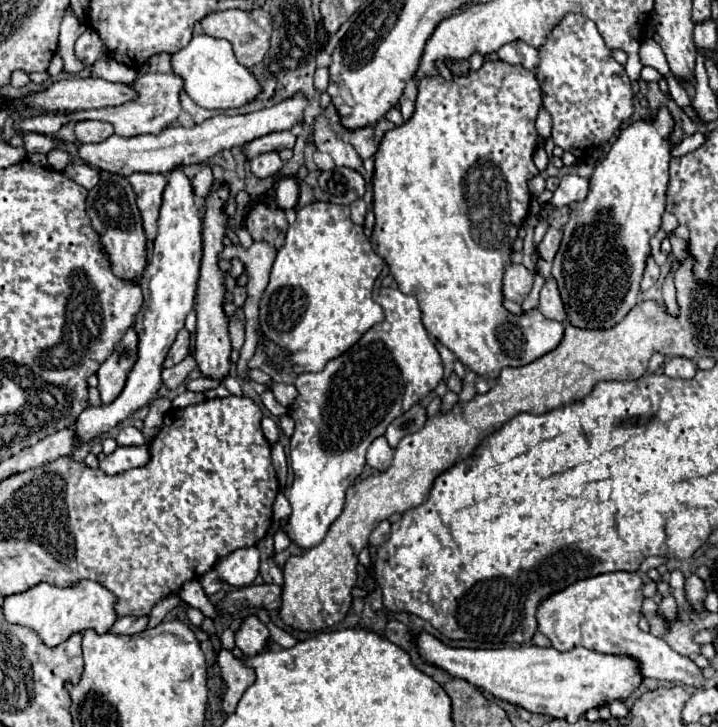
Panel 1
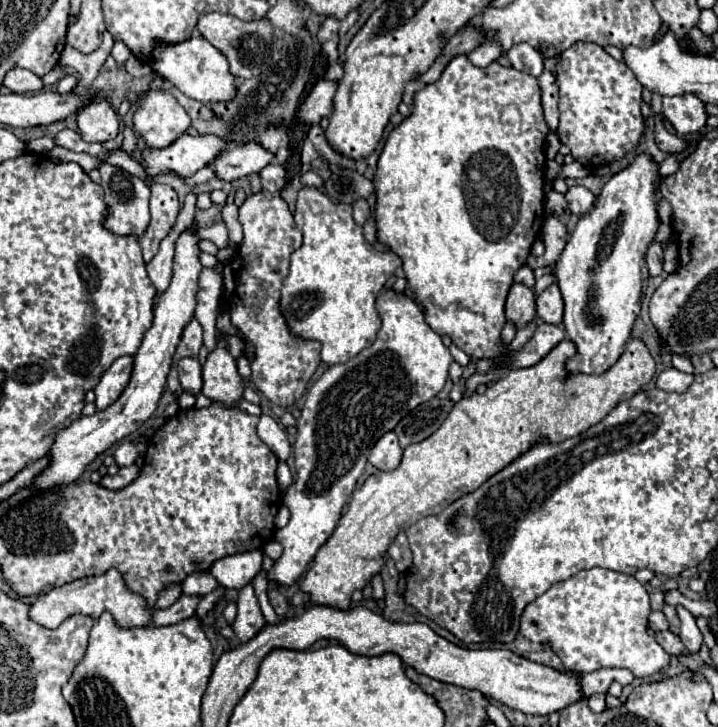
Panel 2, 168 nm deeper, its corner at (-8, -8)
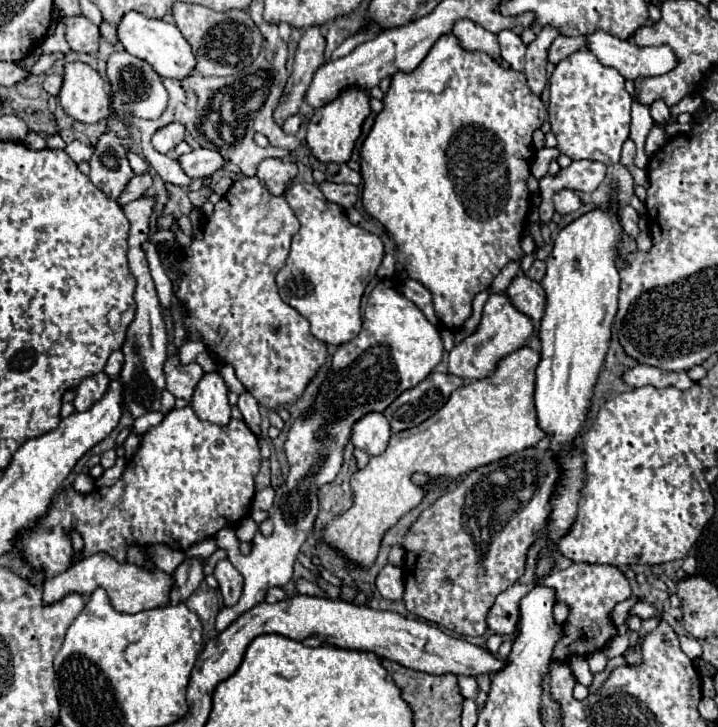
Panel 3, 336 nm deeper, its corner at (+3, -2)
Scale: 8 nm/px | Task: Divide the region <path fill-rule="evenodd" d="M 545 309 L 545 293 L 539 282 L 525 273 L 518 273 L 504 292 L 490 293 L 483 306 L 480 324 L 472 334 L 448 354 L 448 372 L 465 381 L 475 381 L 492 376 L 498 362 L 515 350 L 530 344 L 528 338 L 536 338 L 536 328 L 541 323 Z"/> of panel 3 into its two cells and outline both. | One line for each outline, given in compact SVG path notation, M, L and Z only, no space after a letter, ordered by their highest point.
M520 272L512 278L504 294L508 296L516 310L526 314L533 325L538 327L545 309L545 293L539 282Z
M504 292L490 293L483 306L480 324L476 330L466 336L460 344L455 345L448 354L447 373L459 376L465 381L475 381L492 376L502 358L530 344L531 341L528 338L533 338L533 340L536 338L536 328L526 314L514 308Z

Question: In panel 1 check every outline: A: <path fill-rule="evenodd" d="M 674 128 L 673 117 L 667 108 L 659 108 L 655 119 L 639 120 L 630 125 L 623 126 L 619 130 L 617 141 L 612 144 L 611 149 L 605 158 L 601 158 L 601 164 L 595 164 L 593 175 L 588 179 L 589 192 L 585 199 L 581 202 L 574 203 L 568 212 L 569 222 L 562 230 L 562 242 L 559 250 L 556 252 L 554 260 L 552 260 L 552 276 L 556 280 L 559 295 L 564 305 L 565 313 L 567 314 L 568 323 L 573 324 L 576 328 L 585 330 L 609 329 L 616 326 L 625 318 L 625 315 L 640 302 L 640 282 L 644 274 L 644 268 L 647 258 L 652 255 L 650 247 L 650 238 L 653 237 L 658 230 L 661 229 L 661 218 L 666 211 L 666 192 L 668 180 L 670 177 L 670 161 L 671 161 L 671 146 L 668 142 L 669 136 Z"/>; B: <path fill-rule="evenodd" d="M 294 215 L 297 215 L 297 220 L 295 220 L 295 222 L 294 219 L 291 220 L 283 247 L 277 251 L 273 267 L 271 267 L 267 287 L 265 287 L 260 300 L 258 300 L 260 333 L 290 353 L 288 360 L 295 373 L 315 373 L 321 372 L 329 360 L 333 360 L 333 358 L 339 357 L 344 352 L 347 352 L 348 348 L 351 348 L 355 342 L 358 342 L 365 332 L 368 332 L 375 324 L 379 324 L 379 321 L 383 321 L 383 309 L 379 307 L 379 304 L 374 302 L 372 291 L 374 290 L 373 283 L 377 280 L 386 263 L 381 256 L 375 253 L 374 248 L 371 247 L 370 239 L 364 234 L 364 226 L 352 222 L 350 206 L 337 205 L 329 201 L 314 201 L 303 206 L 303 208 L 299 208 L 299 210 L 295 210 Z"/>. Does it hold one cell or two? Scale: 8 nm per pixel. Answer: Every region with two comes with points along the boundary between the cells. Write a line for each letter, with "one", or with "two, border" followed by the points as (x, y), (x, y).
A: one
B: one

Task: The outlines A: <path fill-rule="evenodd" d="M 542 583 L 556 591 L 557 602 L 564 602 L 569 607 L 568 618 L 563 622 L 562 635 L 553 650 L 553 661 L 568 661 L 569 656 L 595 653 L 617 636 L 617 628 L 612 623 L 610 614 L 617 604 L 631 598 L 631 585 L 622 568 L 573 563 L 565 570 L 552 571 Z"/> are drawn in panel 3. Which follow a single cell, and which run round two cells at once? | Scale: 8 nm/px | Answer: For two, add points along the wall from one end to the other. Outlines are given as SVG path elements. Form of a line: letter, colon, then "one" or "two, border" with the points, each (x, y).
A: one

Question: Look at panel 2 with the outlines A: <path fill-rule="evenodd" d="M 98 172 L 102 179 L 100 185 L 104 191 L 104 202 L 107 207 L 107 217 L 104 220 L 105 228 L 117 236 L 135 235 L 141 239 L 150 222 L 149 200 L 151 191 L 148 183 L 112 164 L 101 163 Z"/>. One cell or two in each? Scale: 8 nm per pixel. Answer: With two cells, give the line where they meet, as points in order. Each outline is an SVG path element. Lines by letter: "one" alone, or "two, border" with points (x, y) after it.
A: one

